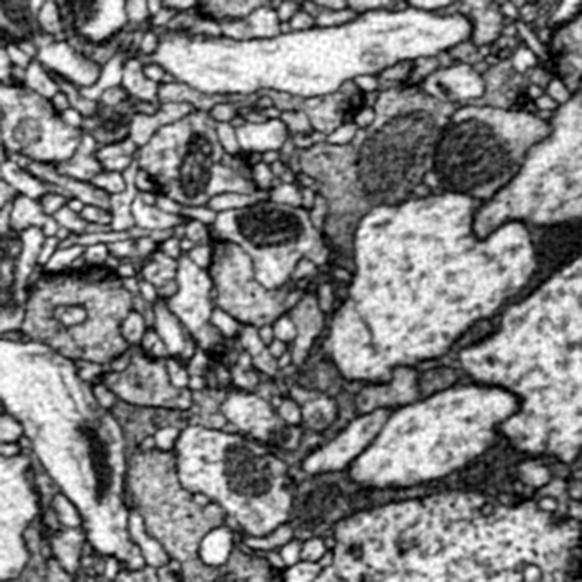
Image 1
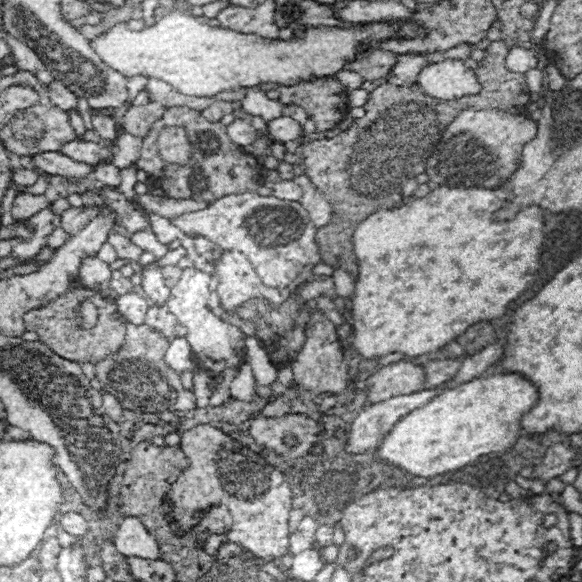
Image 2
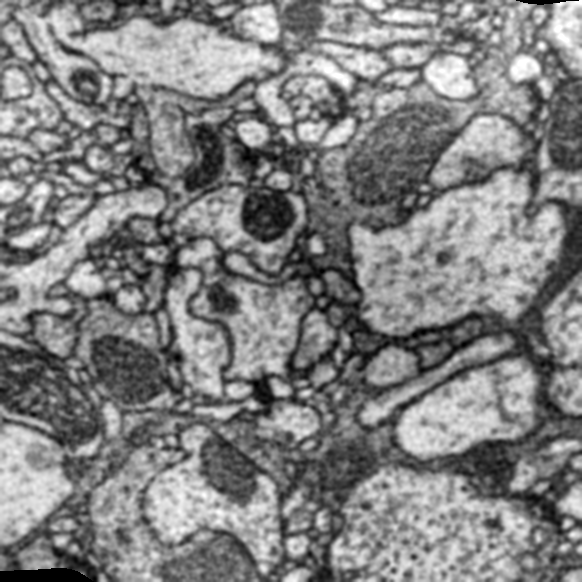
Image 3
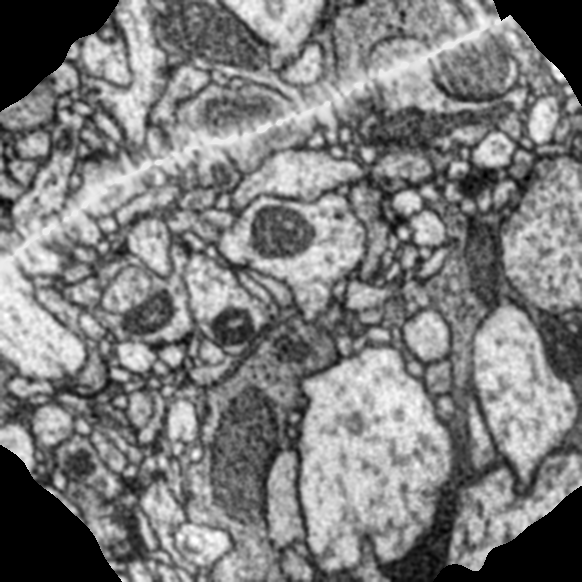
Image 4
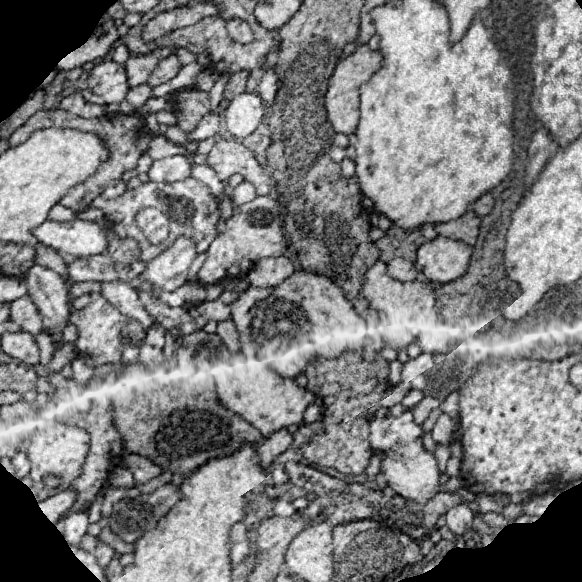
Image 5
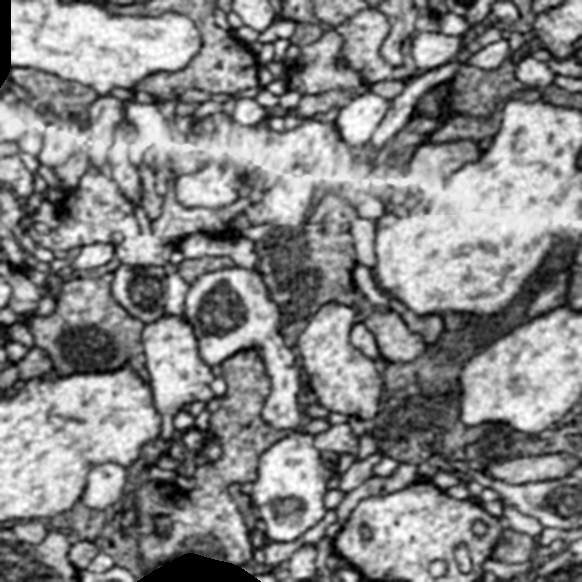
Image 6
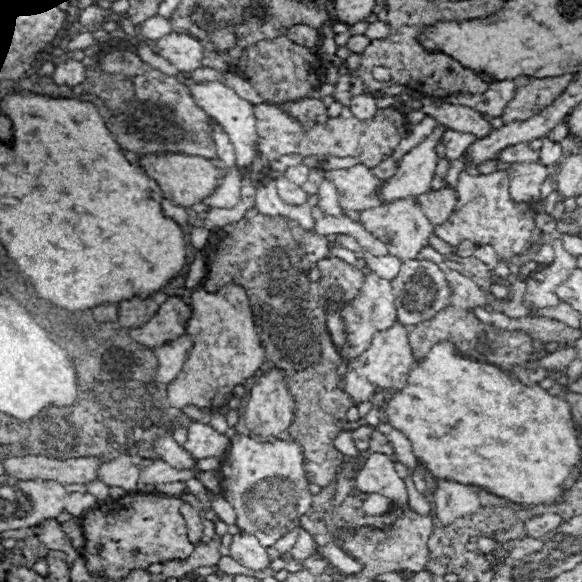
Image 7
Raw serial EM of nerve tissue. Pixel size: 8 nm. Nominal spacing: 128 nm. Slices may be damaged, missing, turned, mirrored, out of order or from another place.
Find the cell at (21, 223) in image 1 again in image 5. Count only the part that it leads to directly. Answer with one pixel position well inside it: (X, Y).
(22, 347)

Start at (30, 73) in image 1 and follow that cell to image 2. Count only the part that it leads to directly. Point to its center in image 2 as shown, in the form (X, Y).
(24, 59)

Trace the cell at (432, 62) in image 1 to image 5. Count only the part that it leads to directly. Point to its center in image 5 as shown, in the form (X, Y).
(235, 87)

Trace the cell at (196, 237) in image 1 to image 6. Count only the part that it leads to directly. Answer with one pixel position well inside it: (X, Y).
(230, 310)

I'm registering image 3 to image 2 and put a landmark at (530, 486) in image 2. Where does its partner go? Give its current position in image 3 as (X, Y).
(520, 480)

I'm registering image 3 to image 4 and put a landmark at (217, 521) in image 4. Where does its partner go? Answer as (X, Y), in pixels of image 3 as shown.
(433, 90)

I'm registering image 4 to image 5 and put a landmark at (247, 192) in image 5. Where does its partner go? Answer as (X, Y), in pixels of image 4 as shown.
(211, 354)

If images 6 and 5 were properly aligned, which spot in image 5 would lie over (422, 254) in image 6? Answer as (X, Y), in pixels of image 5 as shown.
(414, 163)

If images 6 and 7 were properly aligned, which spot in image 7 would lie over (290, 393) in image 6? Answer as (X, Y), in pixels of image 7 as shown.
(270, 394)

